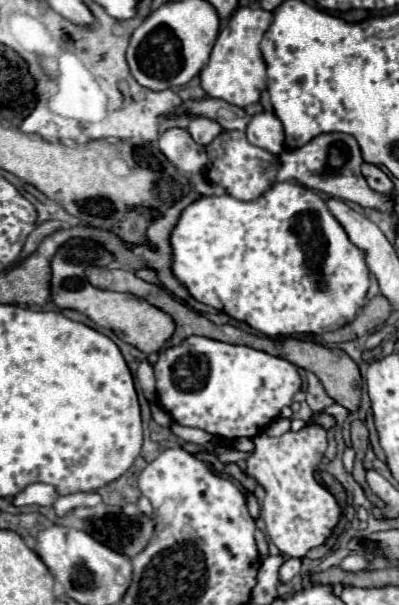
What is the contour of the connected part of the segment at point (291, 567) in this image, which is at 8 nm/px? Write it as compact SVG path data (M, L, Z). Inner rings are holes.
M287 559L285 563L283 563L283 567L281 567L281 581L283 583L287 583L287 581L291 581L297 573L301 571L301 559Z

